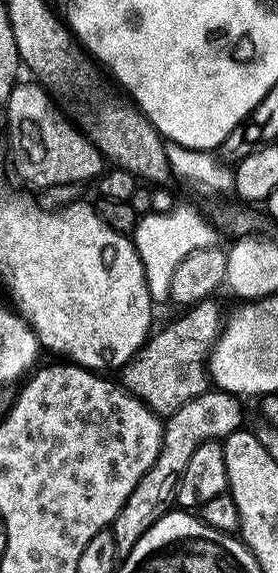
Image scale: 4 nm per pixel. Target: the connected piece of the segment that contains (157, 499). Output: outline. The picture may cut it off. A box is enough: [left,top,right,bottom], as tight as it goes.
[113,390,244,557]

